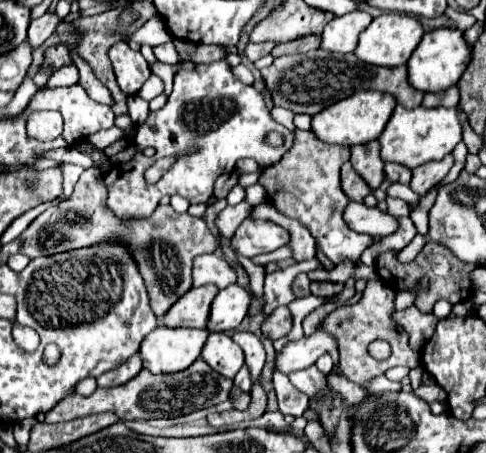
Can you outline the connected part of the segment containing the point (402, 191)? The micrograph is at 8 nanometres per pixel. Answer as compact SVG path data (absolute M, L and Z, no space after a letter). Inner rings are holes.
M394 183L387 189L386 195L403 199L410 204L417 204L421 199L418 194L411 190L408 184Z

